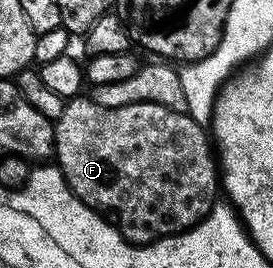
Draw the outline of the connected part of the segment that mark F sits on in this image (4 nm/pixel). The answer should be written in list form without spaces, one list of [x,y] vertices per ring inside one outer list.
[[[78,95],[70,98],[64,104],[61,115],[53,123],[55,127],[55,152],[53,154],[54,164],[58,165],[66,179],[68,187],[96,213],[107,218],[112,225],[118,229],[119,234],[131,245],[152,245],[154,241],[160,241],[166,237],[172,237],[178,233],[183,233],[190,229],[192,225],[203,221],[207,213],[217,204],[215,192],[218,194],[221,189],[221,173],[217,168],[217,157],[213,152],[213,141],[209,136],[208,130],[202,124],[185,113],[178,113],[161,103],[129,103],[125,107],[101,107],[94,96]]]

